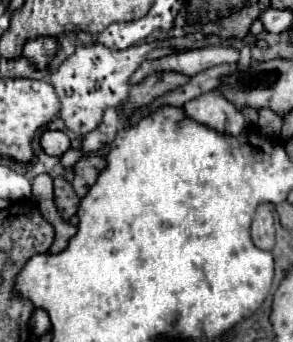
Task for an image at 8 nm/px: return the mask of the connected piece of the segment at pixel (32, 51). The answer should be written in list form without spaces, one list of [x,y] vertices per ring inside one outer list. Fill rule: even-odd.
[[[42,37],[28,41],[22,51],[22,55],[26,55],[36,67],[46,67],[54,53],[56,53],[56,37]]]

